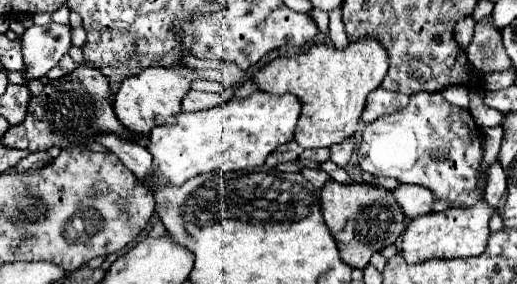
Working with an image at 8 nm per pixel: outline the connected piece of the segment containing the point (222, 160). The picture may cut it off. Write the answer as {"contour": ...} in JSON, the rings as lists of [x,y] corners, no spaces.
{"contour":[[[255,91],[247,99],[231,97],[227,103],[207,111],[179,113],[175,115],[175,125],[161,125],[149,133],[147,149],[153,155],[153,173],[161,185],[179,187],[201,173],[237,171],[263,165],[269,153],[293,139],[297,117],[297,97],[271,97],[263,91]]]}

